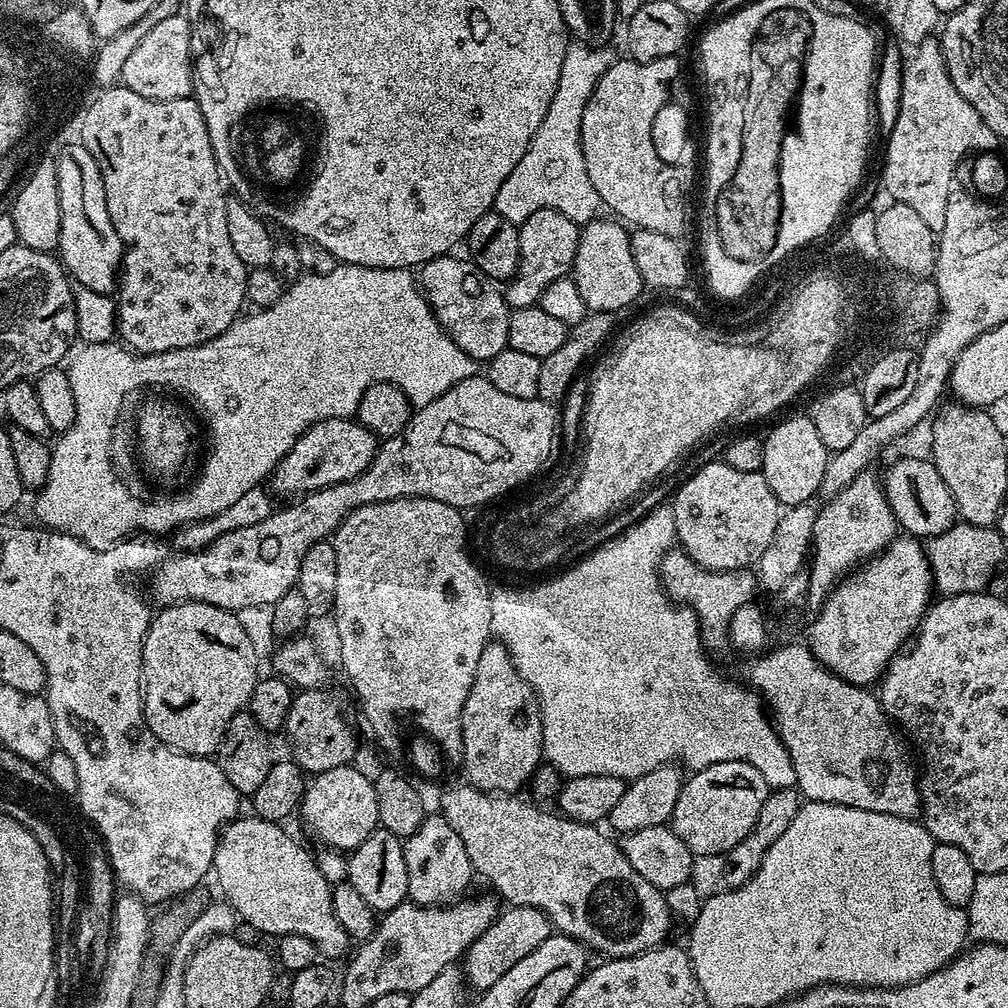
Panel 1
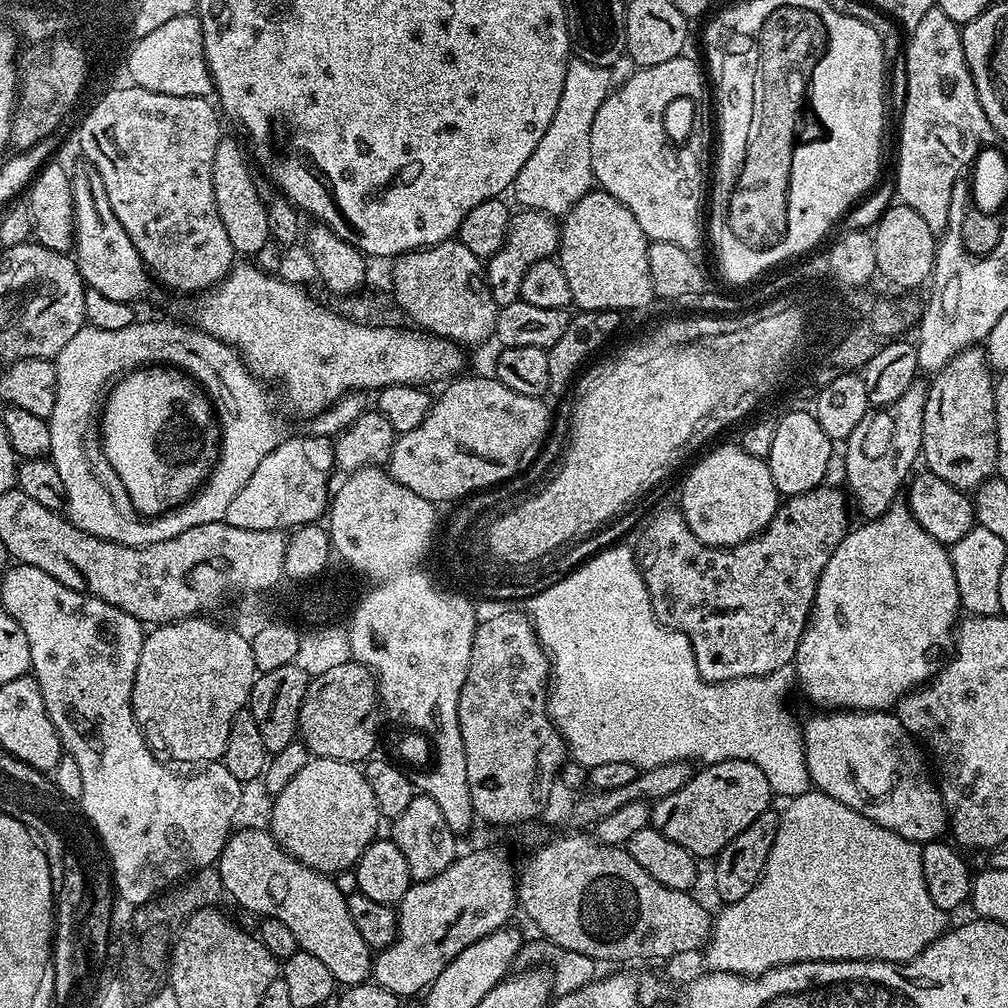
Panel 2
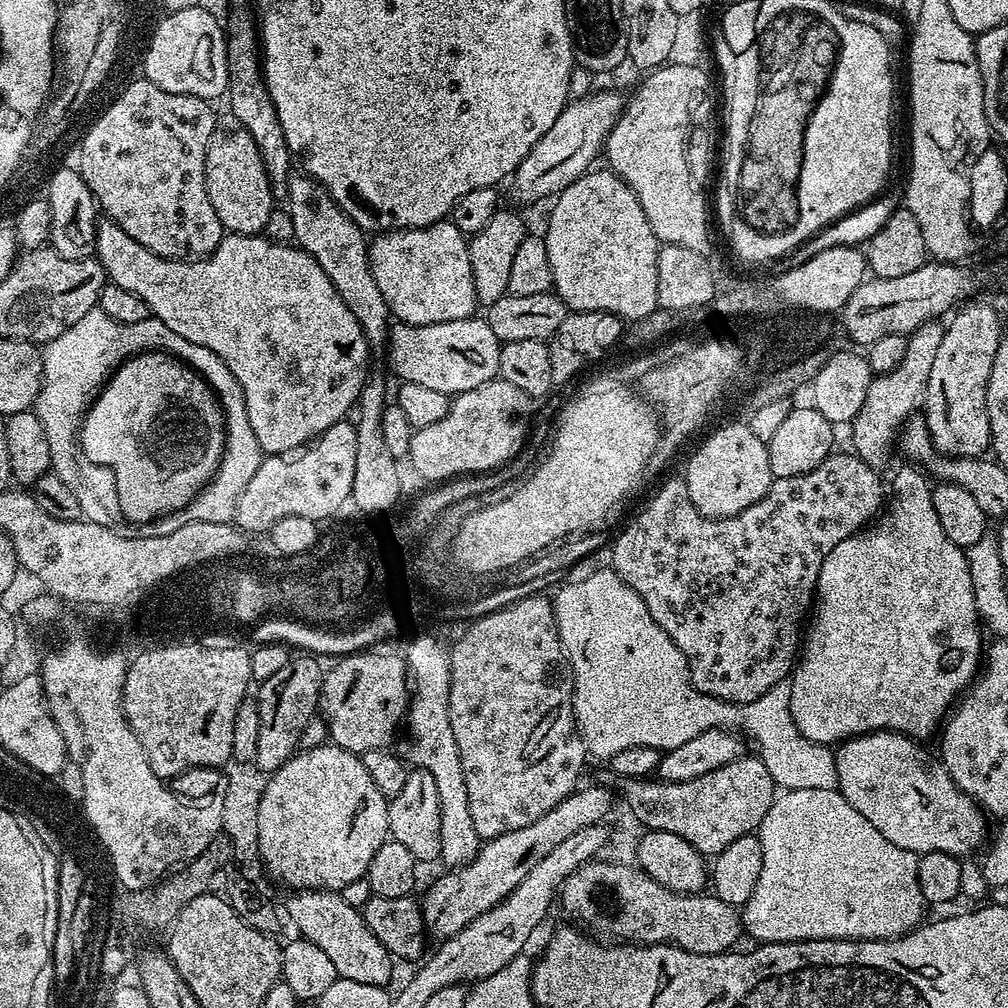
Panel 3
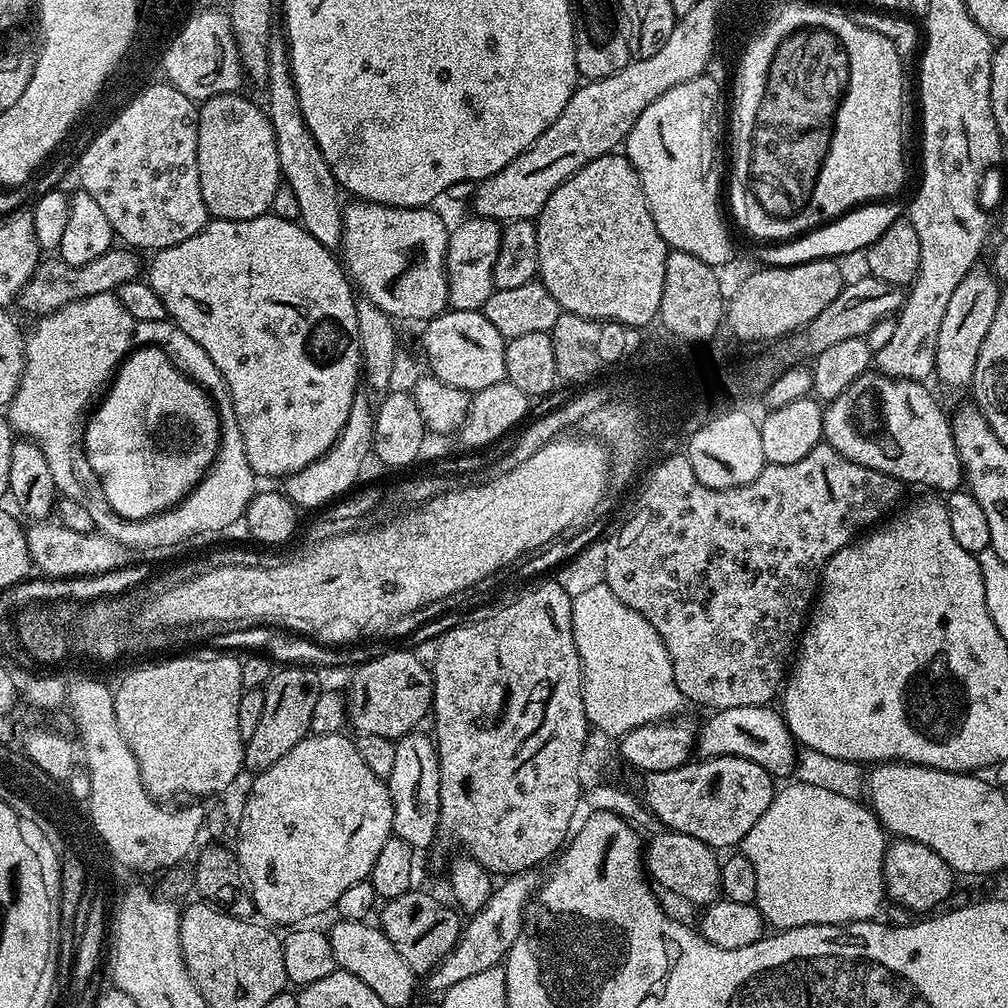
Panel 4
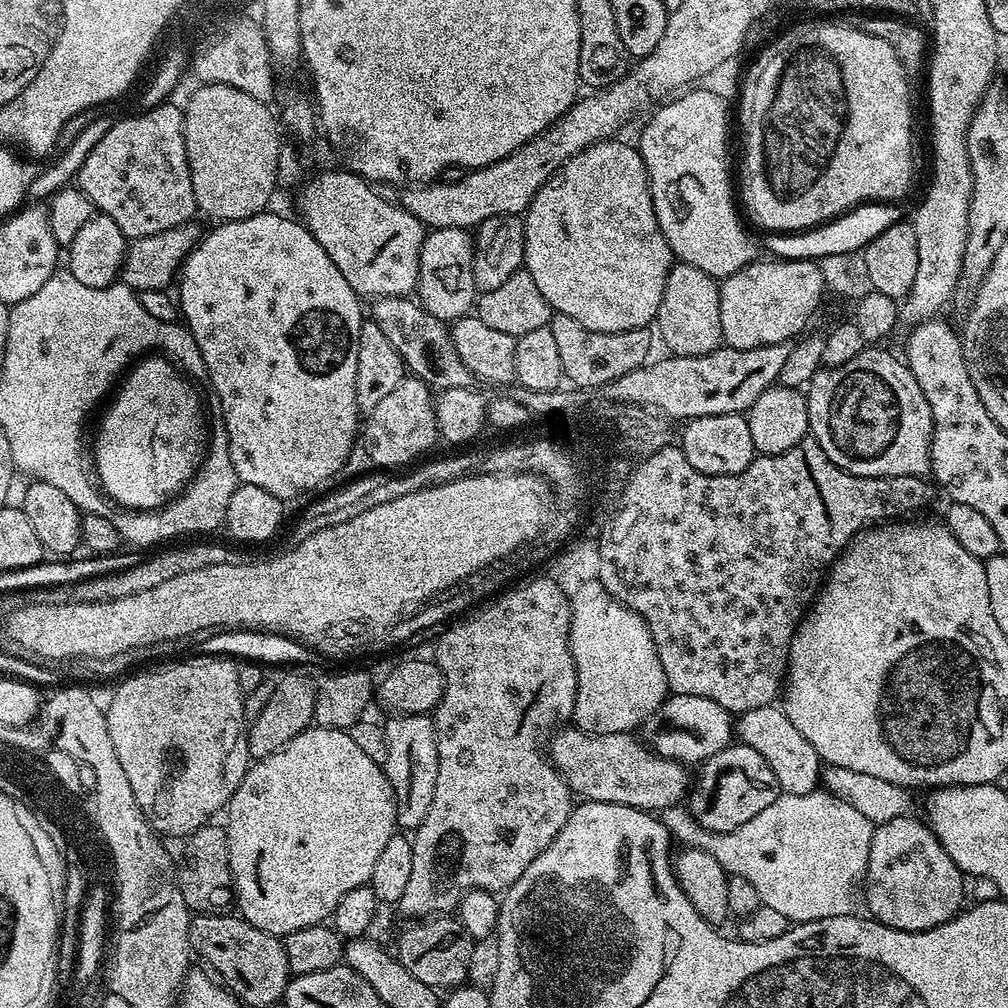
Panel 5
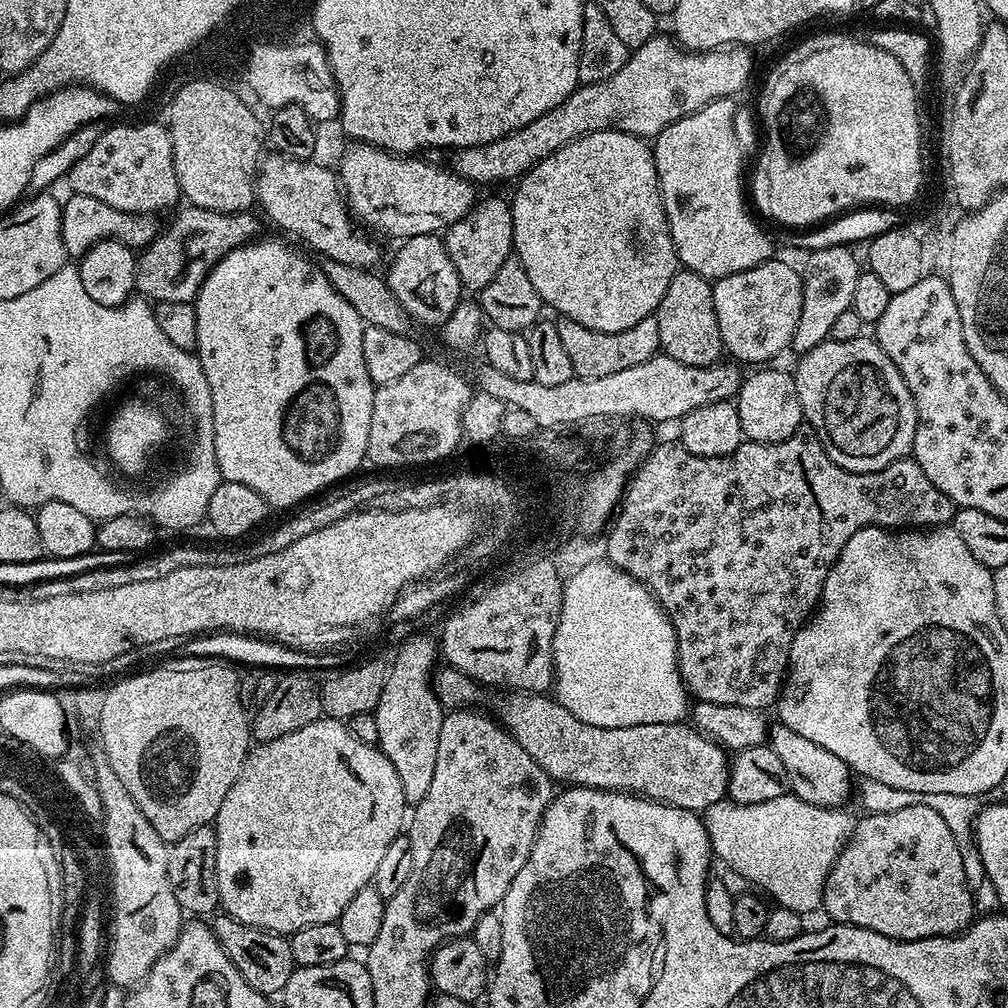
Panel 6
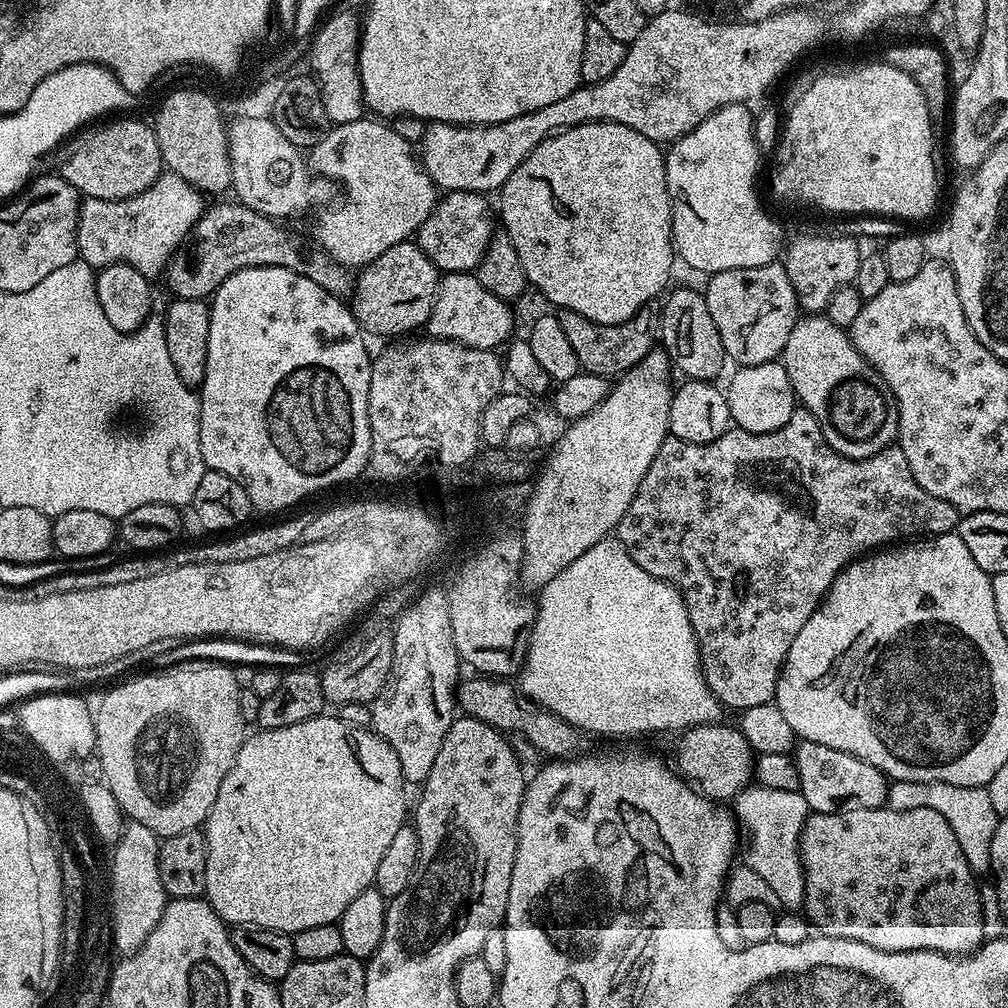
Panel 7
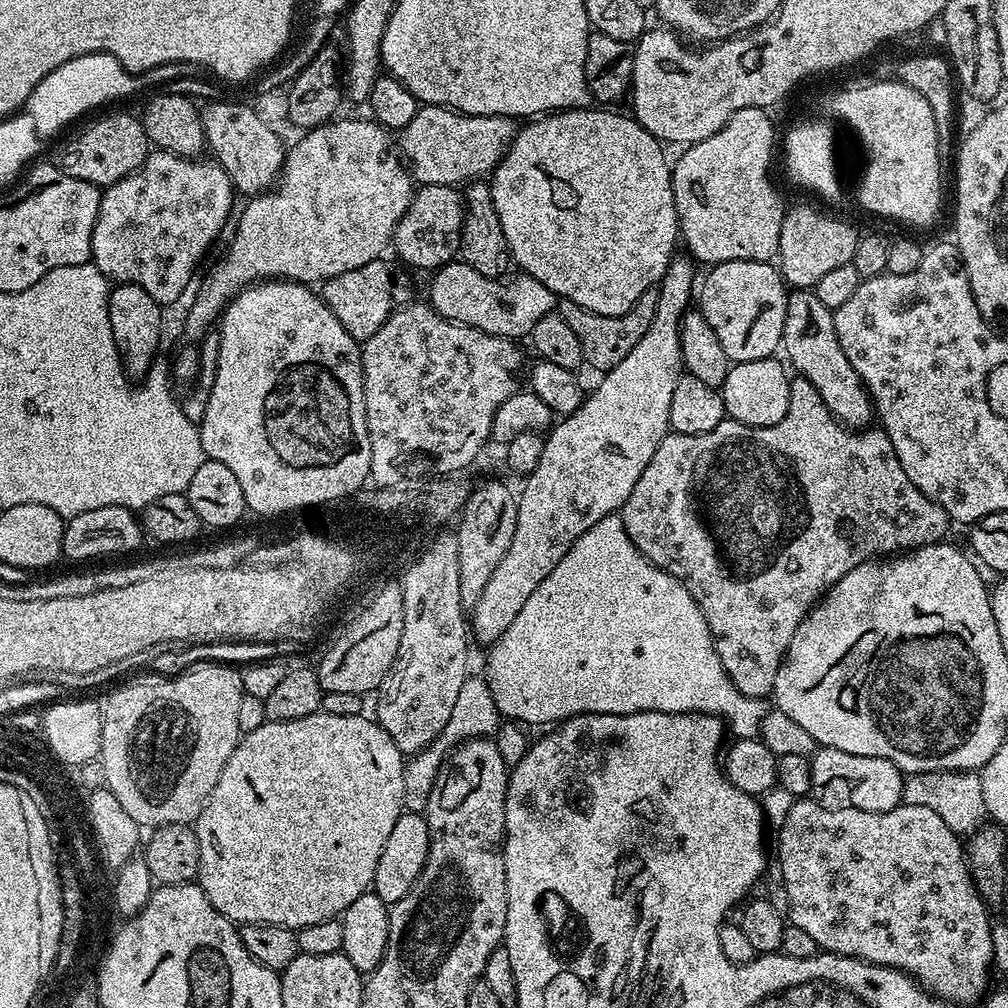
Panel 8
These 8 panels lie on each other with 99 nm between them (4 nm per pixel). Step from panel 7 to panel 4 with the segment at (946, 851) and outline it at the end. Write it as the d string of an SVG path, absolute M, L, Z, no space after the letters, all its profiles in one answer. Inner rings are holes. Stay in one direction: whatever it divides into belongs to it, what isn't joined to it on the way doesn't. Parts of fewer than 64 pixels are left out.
M896 838L884 849L884 887L887 899L912 912L920 912L916 914L928 914L939 909L939 904L944 904L954 891L952 879L954 873L951 866L937 852L930 850L930 846Z

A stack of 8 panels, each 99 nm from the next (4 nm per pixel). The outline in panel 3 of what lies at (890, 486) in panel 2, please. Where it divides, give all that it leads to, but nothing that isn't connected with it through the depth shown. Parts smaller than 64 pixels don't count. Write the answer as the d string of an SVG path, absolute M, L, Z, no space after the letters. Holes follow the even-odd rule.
M929 322L911 333L906 340L907 346L902 354L902 362L898 362L898 366L893 372L877 375L873 379L870 390L866 390L866 402L862 402L862 410L858 410L855 420L850 425L850 431L852 431L852 444L856 447L853 448L855 455L867 464L881 466L880 464L887 462L888 455L892 452L892 444L894 448L894 441L897 439L902 425L915 413L912 412L915 408L917 411L921 407L924 392L930 382L930 366L934 366L934 354L938 354L941 329L935 328L936 326L935 323Z

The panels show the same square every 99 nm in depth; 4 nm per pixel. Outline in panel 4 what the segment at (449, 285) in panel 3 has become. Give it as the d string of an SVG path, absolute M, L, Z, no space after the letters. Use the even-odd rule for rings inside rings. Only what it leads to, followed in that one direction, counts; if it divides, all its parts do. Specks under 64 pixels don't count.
M356 200L352 204L345 203L343 205L343 228L341 230L341 240L339 247L344 250L342 255L342 264L346 269L351 283L357 289L360 288L363 299L366 299L378 310L382 310L386 315L390 316L393 321L399 320L420 320L419 322L427 322L433 320L435 316L439 316L441 312L449 307L448 302L448 273L446 271L446 261L448 259L448 233L449 225L444 225L444 220L438 213L432 212L431 207L427 208L391 208L390 206L382 206L381 204L370 204L366 200Z

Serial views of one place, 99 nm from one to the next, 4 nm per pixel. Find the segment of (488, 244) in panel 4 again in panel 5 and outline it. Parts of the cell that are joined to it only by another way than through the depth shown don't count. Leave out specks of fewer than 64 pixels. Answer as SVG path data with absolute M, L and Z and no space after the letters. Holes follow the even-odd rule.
M433 228L425 235L415 295L418 303L434 314L434 318L455 322L473 311L478 299L472 269L473 251L473 237L463 228Z

